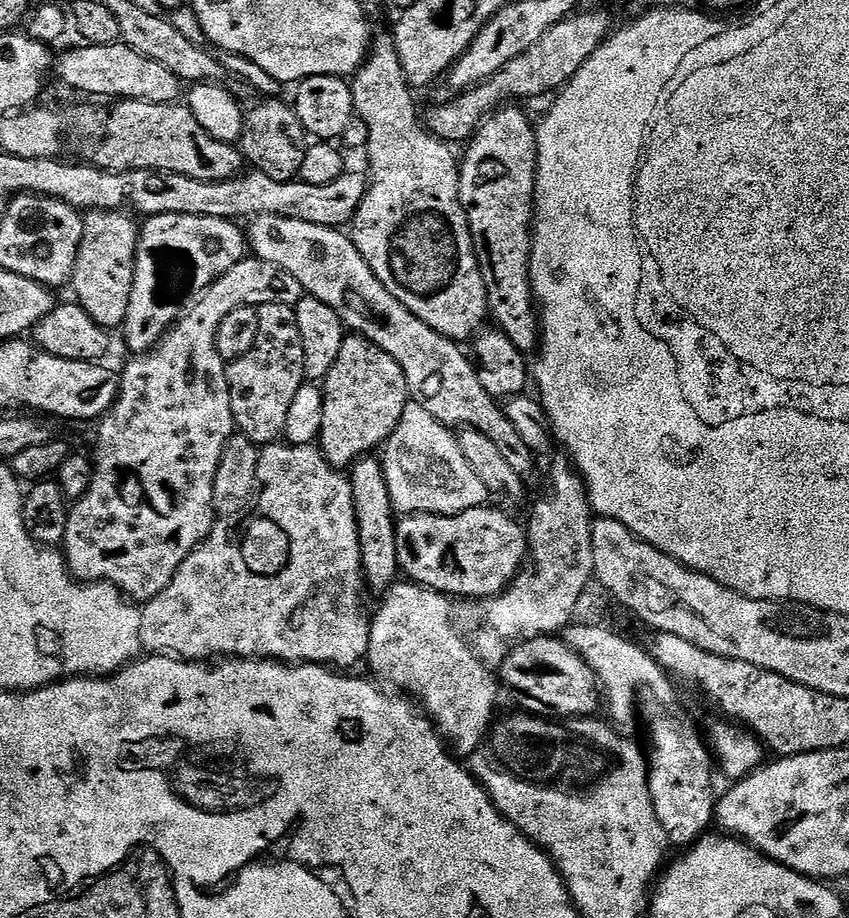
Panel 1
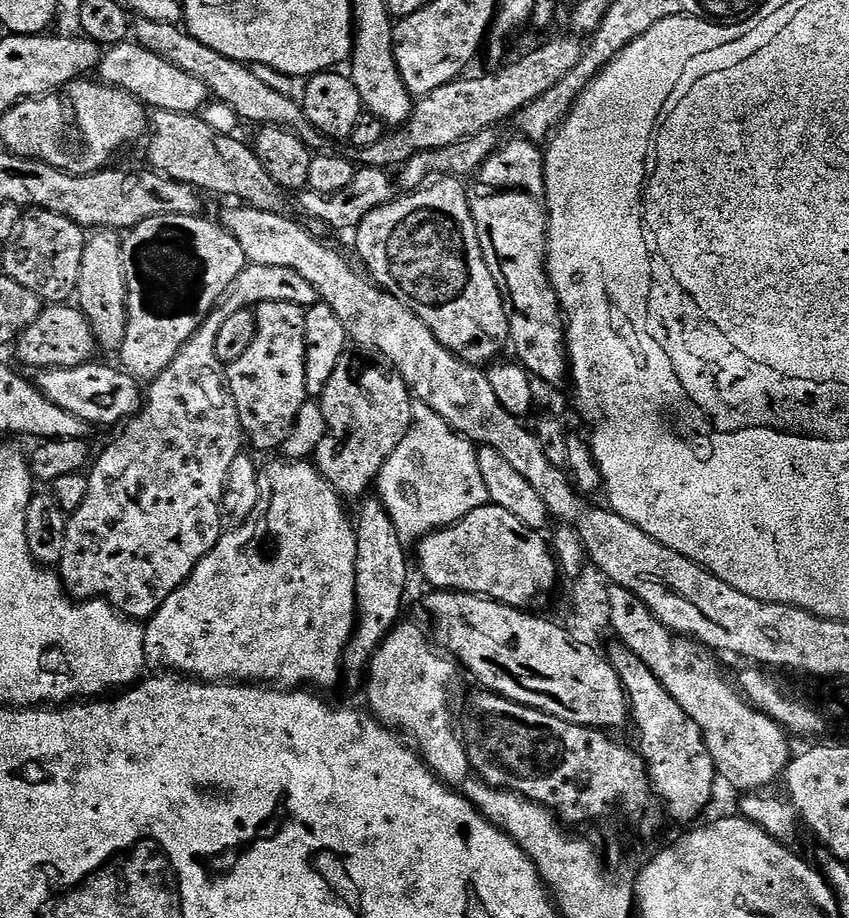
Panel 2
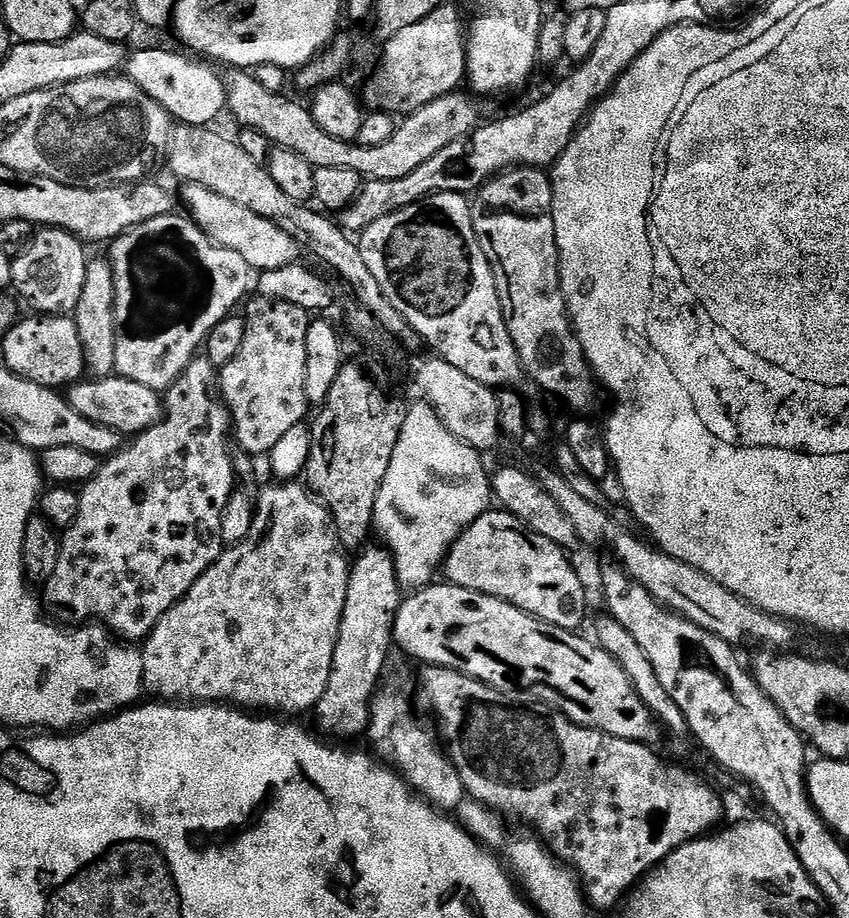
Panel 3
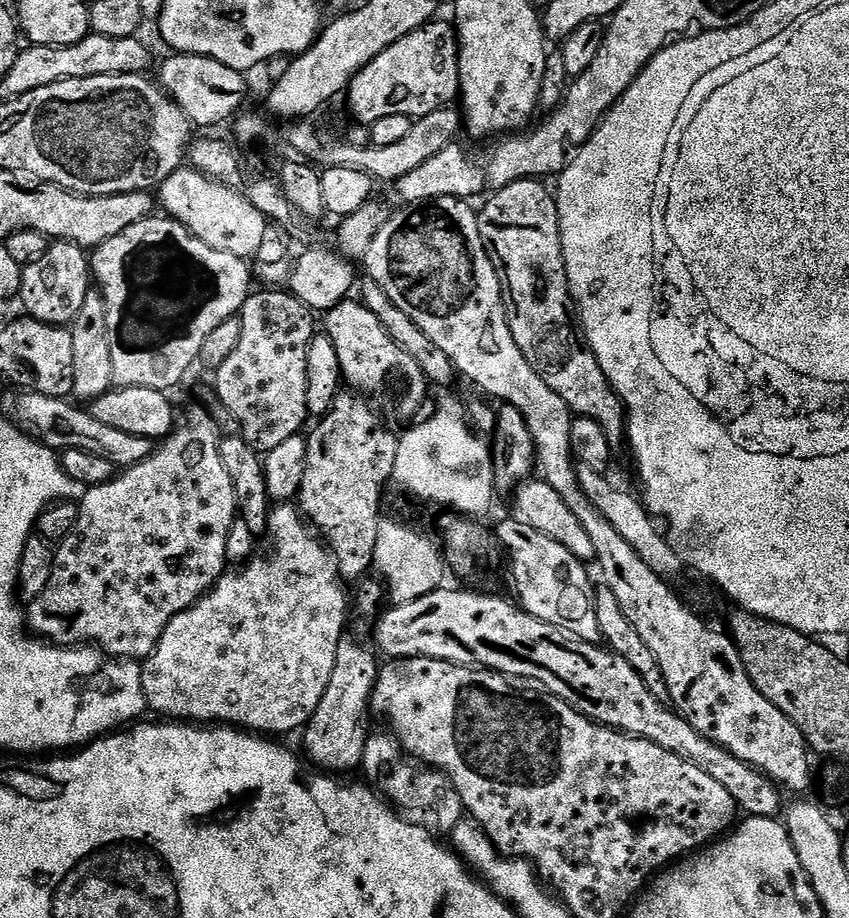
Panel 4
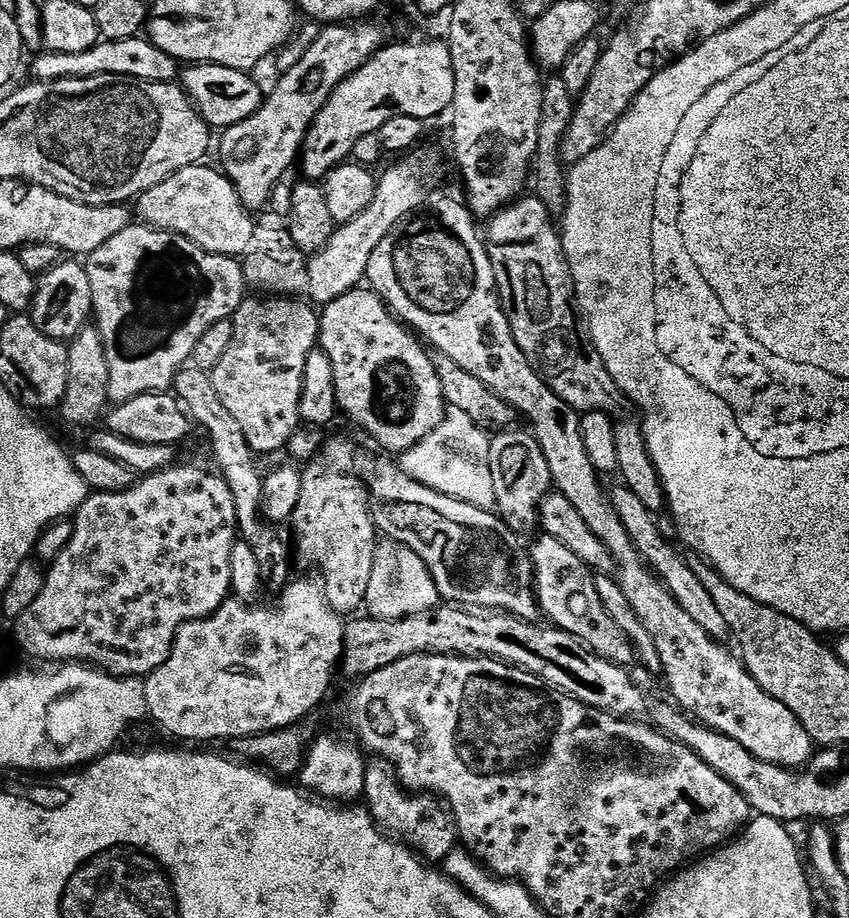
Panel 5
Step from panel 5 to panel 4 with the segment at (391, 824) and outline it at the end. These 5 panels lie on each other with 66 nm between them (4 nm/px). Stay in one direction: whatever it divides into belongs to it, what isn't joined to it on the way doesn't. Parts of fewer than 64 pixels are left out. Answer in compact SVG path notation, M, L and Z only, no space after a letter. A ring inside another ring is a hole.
M384 732L377 736L376 733L369 735L366 742L362 772L368 775L367 783L412 823L433 834L451 834L454 826L458 826L458 822L466 816L458 790L448 775L412 759L400 747L400 741L395 736Z

